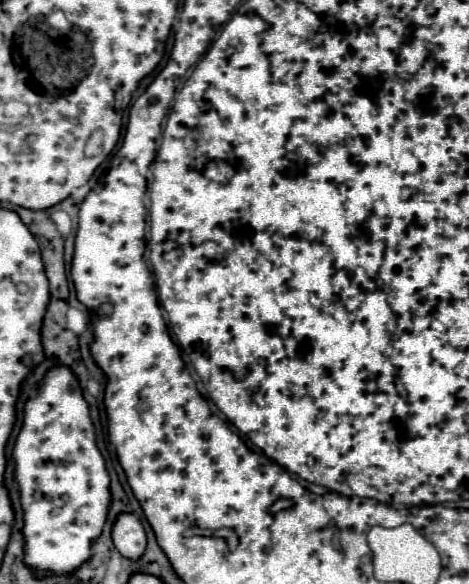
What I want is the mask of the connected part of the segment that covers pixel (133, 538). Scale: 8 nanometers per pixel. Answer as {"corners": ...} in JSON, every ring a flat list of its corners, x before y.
{"corners":[[122,512,112,524,112,542,116,550,126,558,140,558,146,548,146,534,134,514]]}

